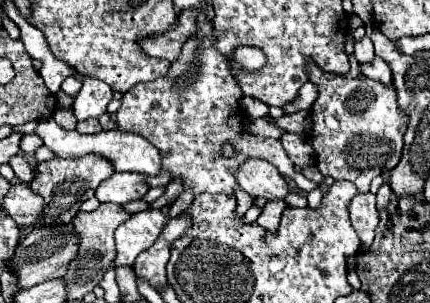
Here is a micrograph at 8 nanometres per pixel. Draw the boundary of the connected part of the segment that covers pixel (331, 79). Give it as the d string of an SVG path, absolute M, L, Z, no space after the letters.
M308 62L310 80L318 86L318 98L312 104L312 132L310 140L314 150L318 152L316 166L324 176L332 176L334 180L350 180L356 184L358 192L368 192L370 182L380 176L388 174L394 168L402 154L402 136L406 132L408 118L398 108L396 90L392 86L376 84L376 80L368 80L366 76L358 76L354 80L346 80L338 74L322 72L314 62Z

